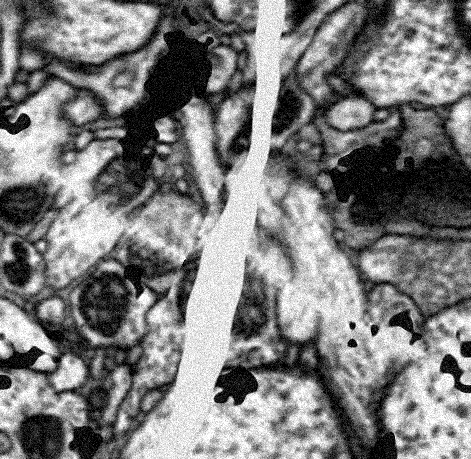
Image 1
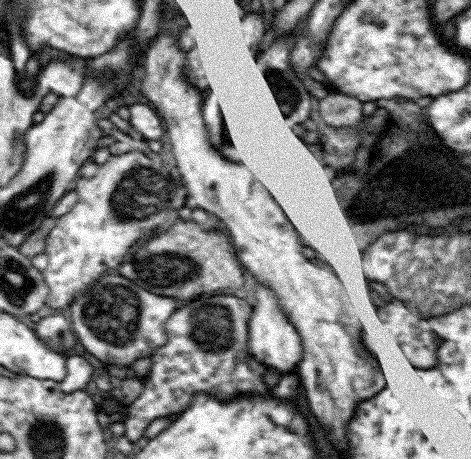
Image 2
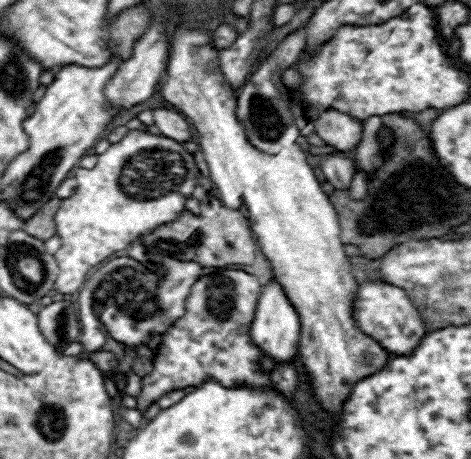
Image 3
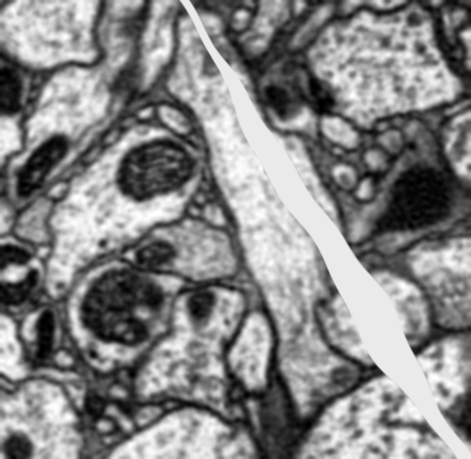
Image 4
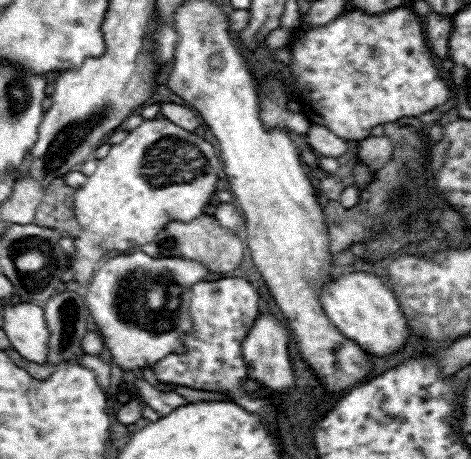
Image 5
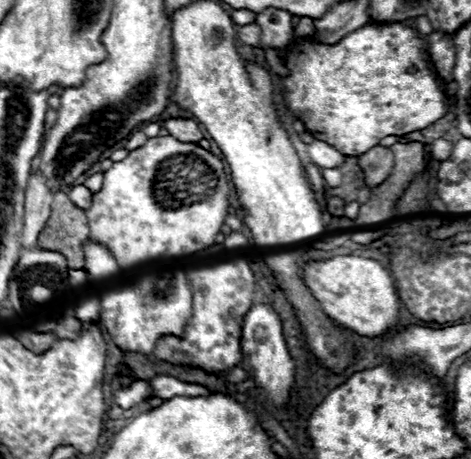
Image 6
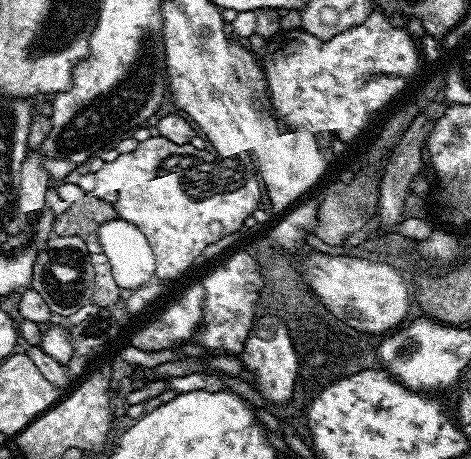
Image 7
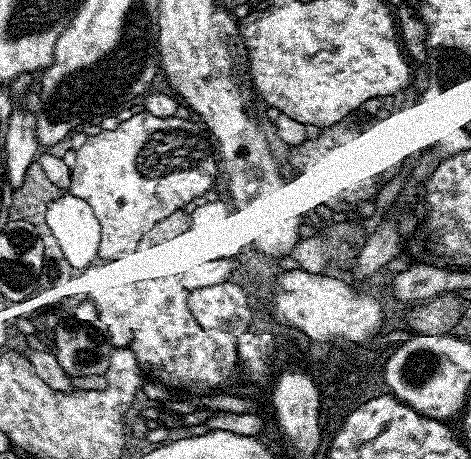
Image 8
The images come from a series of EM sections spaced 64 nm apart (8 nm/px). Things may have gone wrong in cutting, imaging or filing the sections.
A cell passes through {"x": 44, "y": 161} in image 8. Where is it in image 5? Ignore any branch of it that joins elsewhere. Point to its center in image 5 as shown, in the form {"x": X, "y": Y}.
{"x": 77, "y": 180}

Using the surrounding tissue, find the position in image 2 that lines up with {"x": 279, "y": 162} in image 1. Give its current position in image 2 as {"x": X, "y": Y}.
{"x": 235, "y": 182}

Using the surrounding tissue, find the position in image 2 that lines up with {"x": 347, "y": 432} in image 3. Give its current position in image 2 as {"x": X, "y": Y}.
{"x": 348, "y": 453}

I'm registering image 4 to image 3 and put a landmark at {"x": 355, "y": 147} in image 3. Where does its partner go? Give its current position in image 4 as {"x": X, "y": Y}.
{"x": 361, "y": 148}

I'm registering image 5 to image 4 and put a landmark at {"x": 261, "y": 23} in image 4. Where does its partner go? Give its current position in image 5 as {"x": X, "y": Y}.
{"x": 255, "y": 26}

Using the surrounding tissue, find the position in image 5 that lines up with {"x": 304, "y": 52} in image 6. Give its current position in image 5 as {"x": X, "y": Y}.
{"x": 299, "y": 33}

